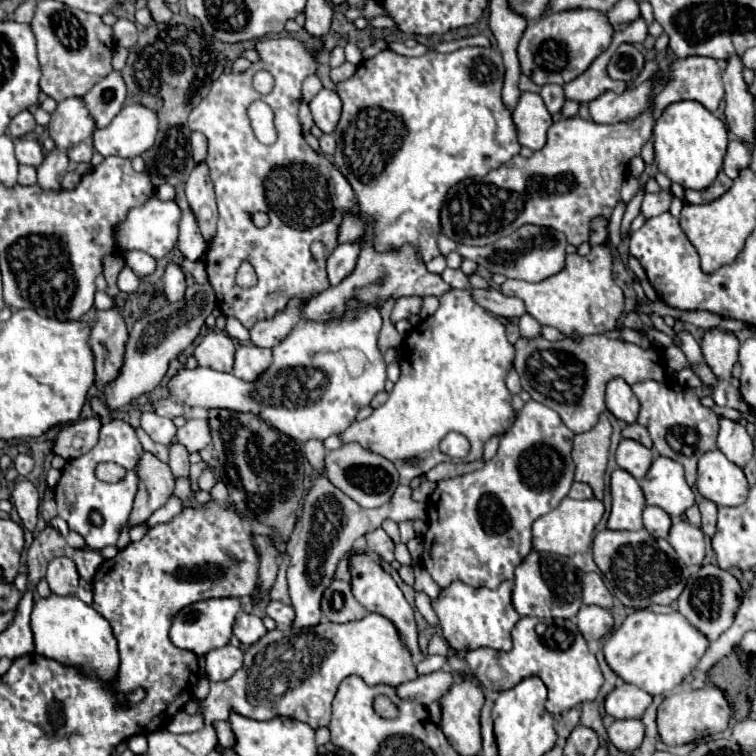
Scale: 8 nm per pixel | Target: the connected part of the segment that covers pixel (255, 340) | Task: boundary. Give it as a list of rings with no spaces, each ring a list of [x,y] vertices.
[[[292,300],[284,312],[276,314],[276,318],[256,322],[250,330],[252,344],[264,346],[264,348],[276,346],[294,328],[294,324],[300,320],[300,312],[302,312],[300,300]]]

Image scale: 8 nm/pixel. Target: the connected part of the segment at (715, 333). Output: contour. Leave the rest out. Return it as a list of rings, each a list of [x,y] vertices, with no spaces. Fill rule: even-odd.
[[[706,330],[702,336],[702,354],[716,378],[730,380],[732,368],[738,362],[740,342],[732,332],[724,330]]]

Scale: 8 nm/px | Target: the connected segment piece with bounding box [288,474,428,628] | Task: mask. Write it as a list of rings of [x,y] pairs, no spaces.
[[[318,474],[312,480],[312,486],[304,498],[304,506],[302,506],[302,514],[298,518],[296,530],[294,530],[294,542],[288,550],[290,554],[290,566],[288,566],[288,588],[290,588],[290,598],[292,598],[292,606],[296,610],[296,622],[294,626],[314,626],[320,622],[320,598],[322,592],[330,586],[334,570],[340,562],[340,558],[352,550],[354,542],[380,528],[380,524],[390,518],[394,522],[402,522],[402,520],[426,520],[426,504],[424,502],[416,502],[412,498],[412,490],[407,485],[399,485],[392,496],[390,502],[374,508],[374,510],[366,510],[362,506],[358,506],[352,498],[348,498],[340,488],[336,488],[324,474]]]

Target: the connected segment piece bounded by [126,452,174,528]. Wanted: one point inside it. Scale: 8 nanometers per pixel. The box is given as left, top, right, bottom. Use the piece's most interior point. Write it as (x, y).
(156, 481)

